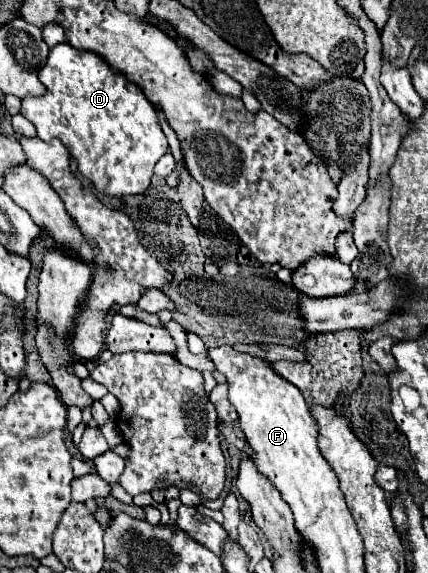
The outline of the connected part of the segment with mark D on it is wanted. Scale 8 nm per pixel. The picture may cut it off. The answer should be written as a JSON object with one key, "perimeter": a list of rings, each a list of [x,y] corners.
{"perimeter":[[[59,43],[51,49],[45,67],[39,71],[39,79],[45,83],[47,93],[21,101],[21,115],[37,127],[37,137],[43,141],[59,139],[71,157],[77,159],[79,173],[89,179],[99,193],[115,197],[143,193],[149,187],[155,163],[169,151],[155,107],[147,101],[143,91],[117,71],[109,69],[99,55],[79,51],[69,43]]]}

